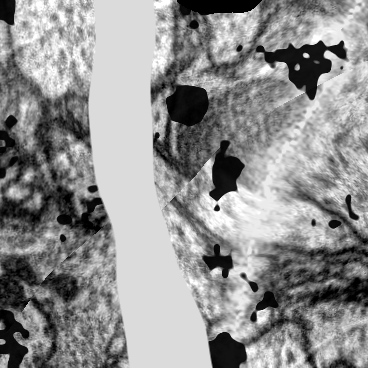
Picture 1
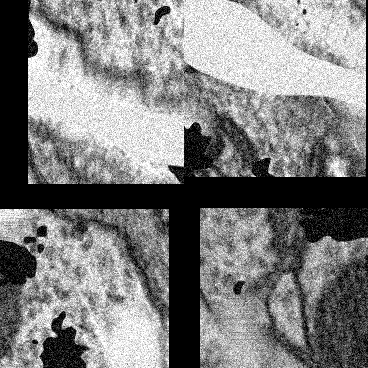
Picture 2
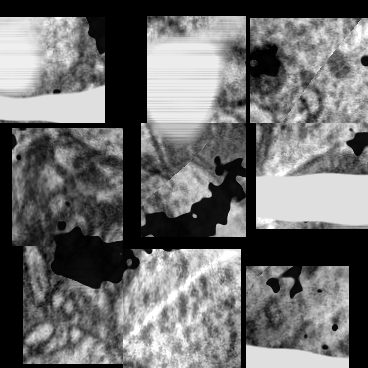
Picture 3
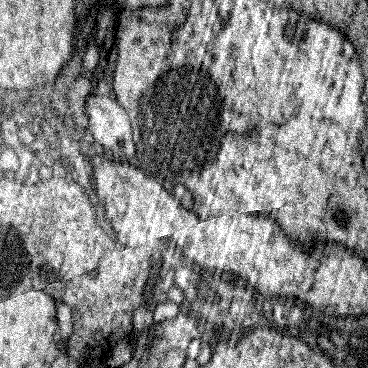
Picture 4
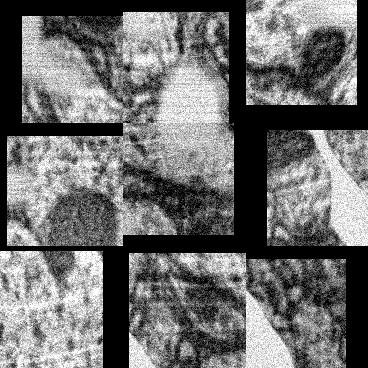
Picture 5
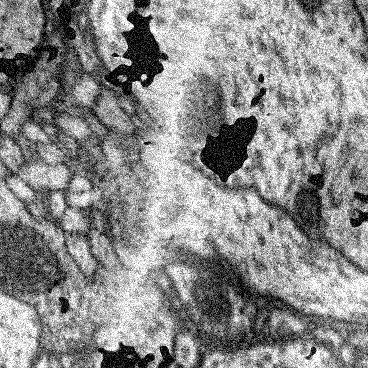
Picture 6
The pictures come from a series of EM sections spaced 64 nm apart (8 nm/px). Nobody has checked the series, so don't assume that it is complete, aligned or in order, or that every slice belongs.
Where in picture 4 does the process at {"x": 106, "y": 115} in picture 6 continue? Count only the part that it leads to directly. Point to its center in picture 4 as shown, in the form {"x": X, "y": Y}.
{"x": 77, "y": 94}

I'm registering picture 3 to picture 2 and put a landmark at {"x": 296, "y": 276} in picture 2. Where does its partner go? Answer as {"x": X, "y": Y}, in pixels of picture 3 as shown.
{"x": 261, "y": 164}

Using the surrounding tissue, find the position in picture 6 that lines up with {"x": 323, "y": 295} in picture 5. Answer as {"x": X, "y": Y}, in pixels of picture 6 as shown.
{"x": 99, "y": 188}

